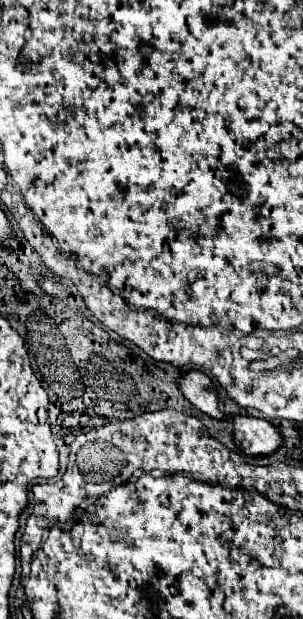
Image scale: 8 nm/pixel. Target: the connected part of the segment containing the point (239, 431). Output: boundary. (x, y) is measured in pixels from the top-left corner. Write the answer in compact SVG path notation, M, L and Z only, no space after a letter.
M234 415L234 445L248 457L268 455L282 443L280 431L264 419Z

